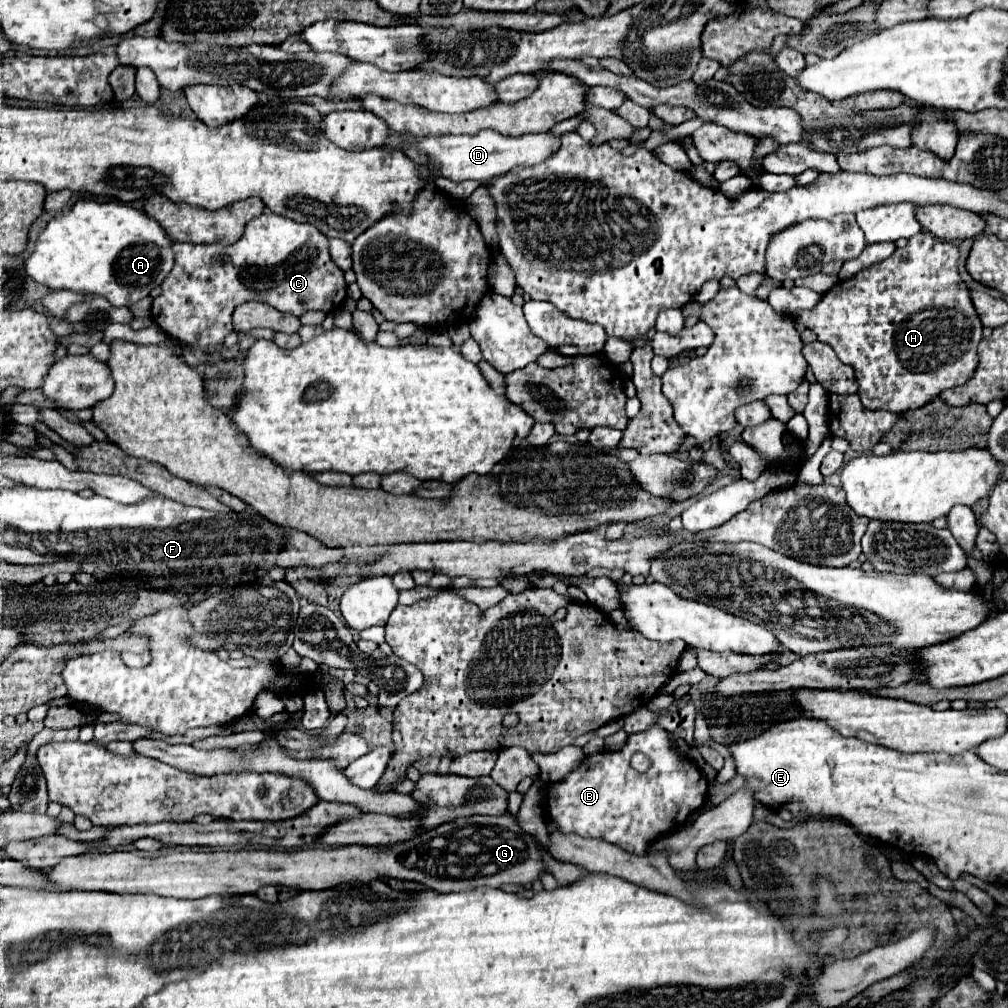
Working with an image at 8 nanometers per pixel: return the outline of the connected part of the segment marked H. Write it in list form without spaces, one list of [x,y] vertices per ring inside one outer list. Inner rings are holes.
[[[916,233],[904,249],[896,249],[886,261],[860,271],[856,277],[838,281],[822,295],[822,301],[810,311],[794,313],[794,319],[828,343],[842,363],[856,371],[858,397],[866,409],[884,409],[902,413],[918,409],[936,397],[942,389],[964,385],[976,365],[976,347],[982,339],[982,323],[972,307],[968,287],[958,275],[960,251],[954,243],[936,239],[928,233]]]

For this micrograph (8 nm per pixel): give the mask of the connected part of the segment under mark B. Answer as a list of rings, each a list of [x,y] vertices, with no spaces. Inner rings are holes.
[[[652,725],[646,731],[632,733],[628,737],[626,745],[618,751],[600,751],[600,753],[588,755],[562,781],[550,783],[546,793],[548,793],[548,799],[546,799],[548,815],[560,833],[564,833],[564,835],[574,833],[580,837],[604,839],[608,843],[622,847],[624,851],[628,851],[632,855],[646,855],[652,841],[682,829],[688,815],[706,801],[708,781],[690,757],[680,757],[672,749],[668,731],[660,725]],[[634,753],[644,753],[646,757],[650,757],[652,765],[646,773],[638,773],[636,769],[632,769],[630,759]]]

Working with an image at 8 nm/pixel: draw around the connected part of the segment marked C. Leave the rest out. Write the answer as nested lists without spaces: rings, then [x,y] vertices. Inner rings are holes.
[[[262,213],[260,217],[246,223],[244,235],[234,245],[192,245],[174,243],[174,267],[166,281],[160,285],[160,295],[152,301],[152,319],[162,327],[172,339],[184,345],[196,345],[202,351],[222,345],[222,341],[234,331],[232,313],[238,305],[246,301],[262,301],[278,311],[292,313],[296,317],[310,309],[320,309],[324,313],[340,309],[346,299],[344,271],[338,269],[328,253],[328,239],[310,223],[294,223],[282,215]]]

